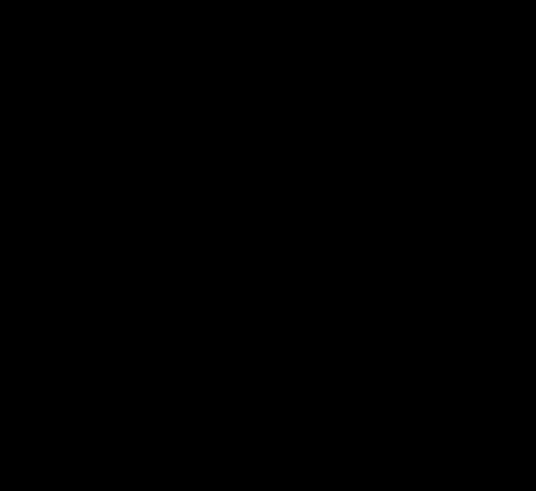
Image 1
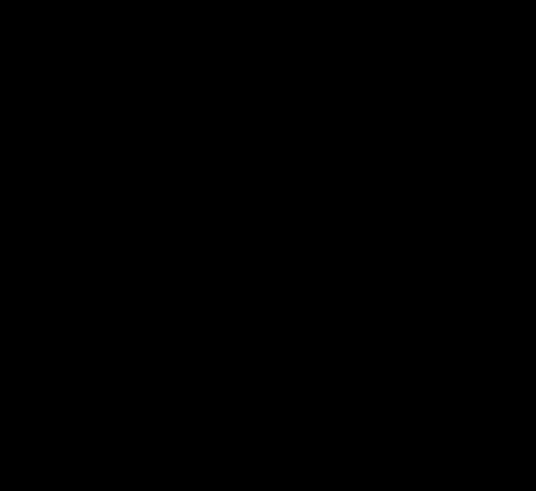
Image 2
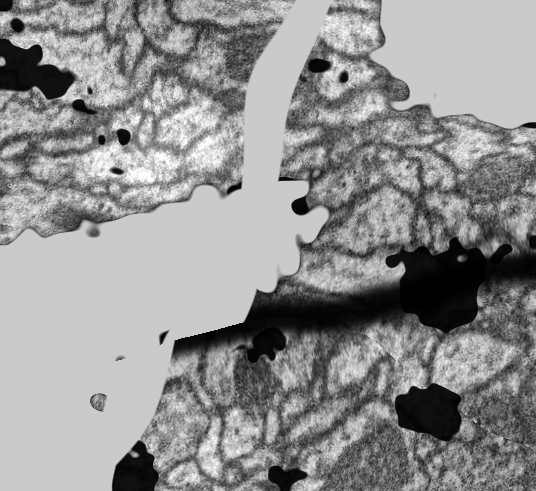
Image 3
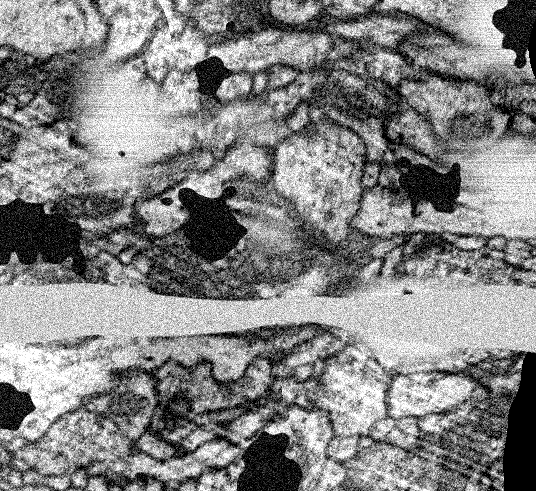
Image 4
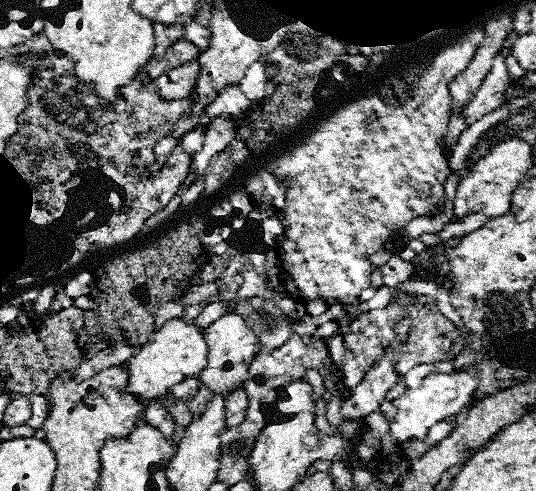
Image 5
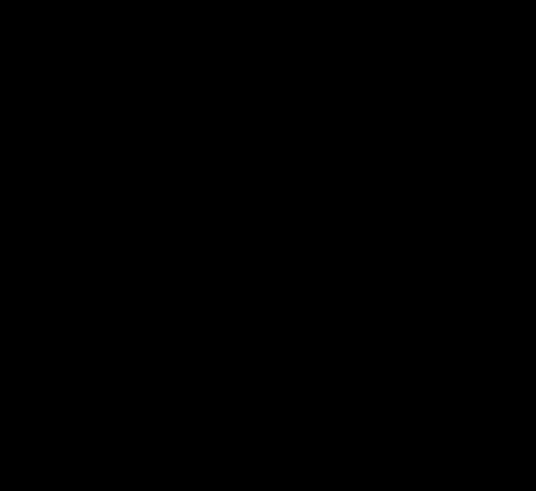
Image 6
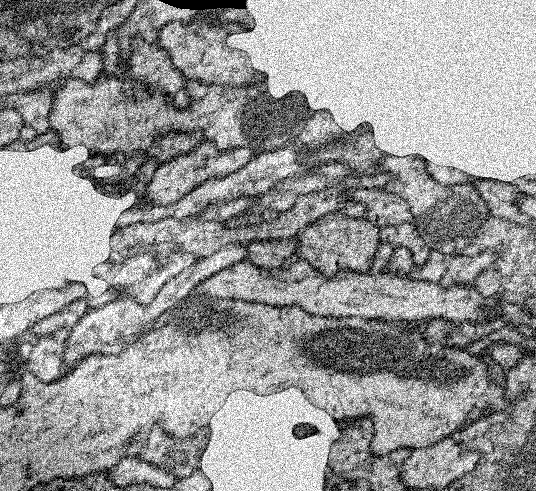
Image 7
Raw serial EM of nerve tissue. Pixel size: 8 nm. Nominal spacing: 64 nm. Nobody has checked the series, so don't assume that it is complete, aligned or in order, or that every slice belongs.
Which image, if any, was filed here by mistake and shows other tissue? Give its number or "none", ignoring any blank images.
5

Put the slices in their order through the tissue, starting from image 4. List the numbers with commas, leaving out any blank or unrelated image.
4, 3, 7

